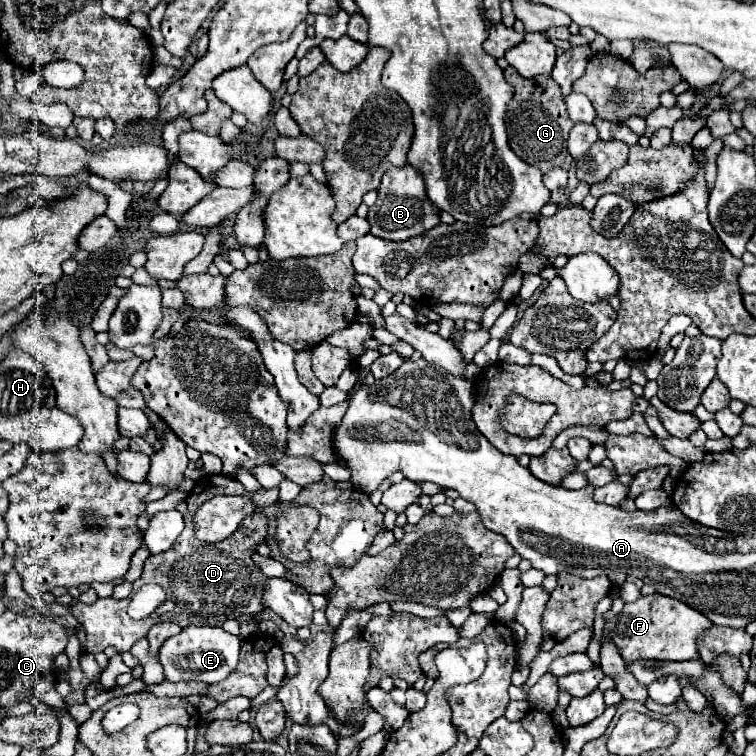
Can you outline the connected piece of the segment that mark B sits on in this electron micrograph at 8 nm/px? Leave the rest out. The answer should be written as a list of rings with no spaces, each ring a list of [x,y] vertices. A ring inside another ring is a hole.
[[[405,165],[401,169],[393,167],[393,169],[385,171],[377,193],[379,193],[379,197],[377,197],[375,205],[369,207],[367,221],[371,225],[371,235],[375,235],[379,239],[407,241],[441,223],[441,219],[439,219],[441,209],[437,209],[429,201],[427,193],[425,193],[425,181],[423,181],[421,173],[411,165]]]

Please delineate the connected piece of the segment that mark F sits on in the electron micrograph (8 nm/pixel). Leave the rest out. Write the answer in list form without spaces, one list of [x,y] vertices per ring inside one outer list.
[[[653,593],[649,597],[639,597],[633,603],[625,603],[619,615],[611,617],[603,625],[601,643],[611,639],[619,647],[619,655],[627,663],[635,663],[639,659],[645,661],[691,661],[697,659],[695,639],[701,631],[705,631],[709,621],[699,611],[693,611],[685,603],[677,599],[663,597]]]

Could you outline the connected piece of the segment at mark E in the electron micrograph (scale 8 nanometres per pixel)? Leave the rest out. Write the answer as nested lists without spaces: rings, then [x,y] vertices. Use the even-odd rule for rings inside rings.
[[[183,627],[181,633],[169,637],[159,647],[157,659],[163,665],[163,675],[167,681],[203,681],[203,683],[219,683],[223,681],[239,661],[239,637],[229,635],[221,627]]]

